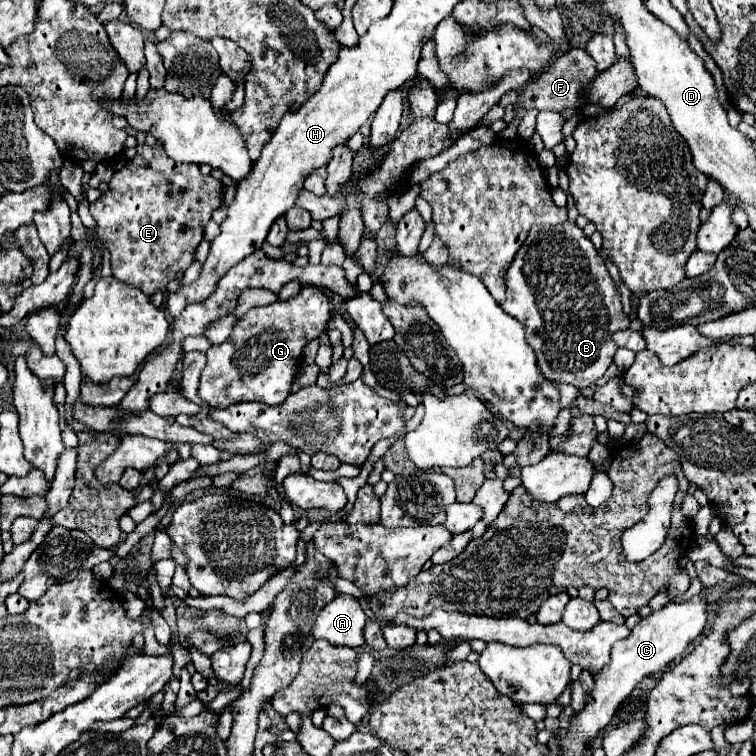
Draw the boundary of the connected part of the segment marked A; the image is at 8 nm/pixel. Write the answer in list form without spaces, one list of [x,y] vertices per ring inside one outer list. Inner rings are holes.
[[[339,594],[319,612],[313,634],[315,638],[325,638],[333,646],[361,648],[365,644],[363,624],[367,622],[359,600],[349,594]]]

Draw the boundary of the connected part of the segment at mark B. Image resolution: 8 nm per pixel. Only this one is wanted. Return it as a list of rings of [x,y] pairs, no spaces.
[[[565,222],[559,226],[535,226],[531,228],[527,240],[515,254],[515,260],[507,268],[505,274],[505,302],[501,304],[507,314],[519,320],[527,330],[527,342],[531,344],[539,372],[547,376],[551,382],[571,384],[577,390],[583,390],[595,384],[609,364],[613,362],[613,354],[617,346],[613,344],[611,336],[617,330],[629,328],[631,318],[623,312],[619,292],[605,268],[603,258],[595,252],[591,240],[577,228],[573,222]]]

